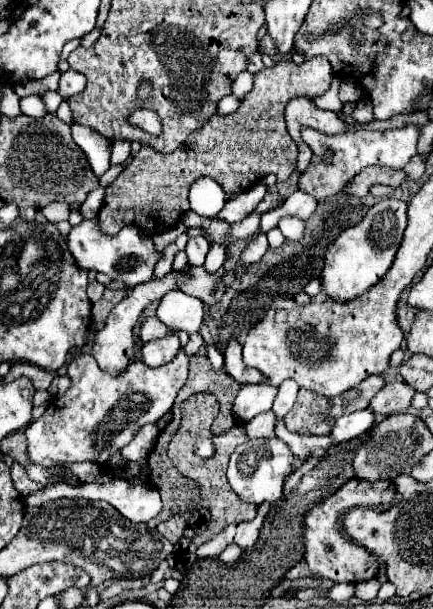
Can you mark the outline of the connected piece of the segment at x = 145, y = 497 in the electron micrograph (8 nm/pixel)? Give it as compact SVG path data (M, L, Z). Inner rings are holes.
M112 479L106 485L86 483L76 489L70 487L70 493L72 499L102 499L134 523L148 523L162 509L158 489L152 485L130 485L126 479Z

